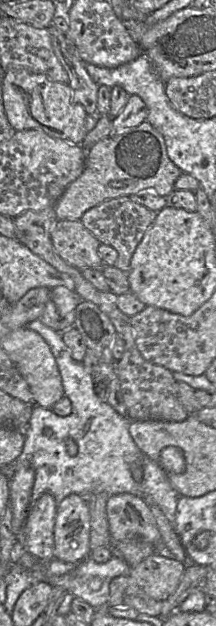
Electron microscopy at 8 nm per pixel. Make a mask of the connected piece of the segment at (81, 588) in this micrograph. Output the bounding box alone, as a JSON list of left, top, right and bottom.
[40,556,130,609]

